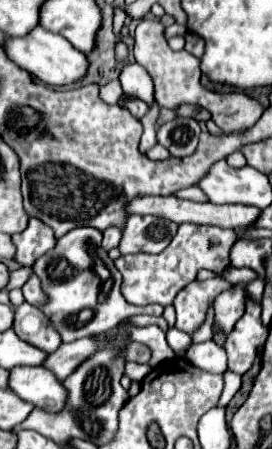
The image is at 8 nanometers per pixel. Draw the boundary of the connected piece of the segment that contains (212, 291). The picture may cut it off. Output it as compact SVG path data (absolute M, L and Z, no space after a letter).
M222 278L190 282L174 298L176 328L186 334L194 334L204 324L204 320L208 316L208 308L214 304L216 296L230 288L232 288L232 284Z

